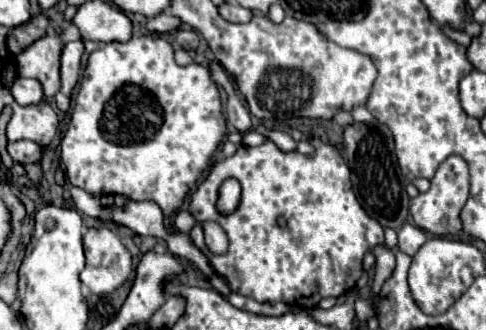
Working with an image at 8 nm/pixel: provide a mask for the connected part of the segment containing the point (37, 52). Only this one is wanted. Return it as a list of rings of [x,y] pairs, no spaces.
[[[43,36],[17,56],[17,74],[41,82],[45,98],[59,92],[59,56],[63,42],[57,36]]]

